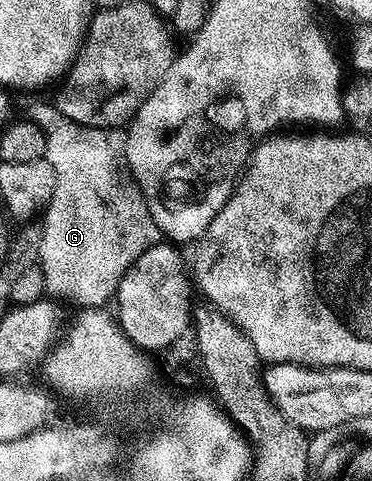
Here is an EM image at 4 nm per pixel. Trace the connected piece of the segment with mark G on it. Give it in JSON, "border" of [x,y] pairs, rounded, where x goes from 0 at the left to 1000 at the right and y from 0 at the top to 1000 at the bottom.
{"border":[[[83,212],[75,216],[67,233],[70,247],[91,252],[124,283],[124,320],[118,331],[142,345],[148,358],[145,395],[134,407],[134,420],[124,426],[113,451],[113,491],[110,503],[102,507],[102,555],[113,561],[118,605],[145,622],[167,624],[180,620],[199,624],[212,640],[255,640],[285,638],[304,622],[312,603],[320,599],[323,582],[341,565],[347,553],[366,541],[390,520],[422,507],[438,491],[427,472],[419,470],[406,443],[398,437],[398,424],[387,416],[387,407],[376,399],[376,391],[363,372],[344,353],[341,322],[336,320],[336,304],[341,301],[341,277],[328,264],[317,266],[272,266],[234,264],[226,258],[196,254],[191,247],[175,245],[169,237],[148,222],[145,214],[126,212]]]}

